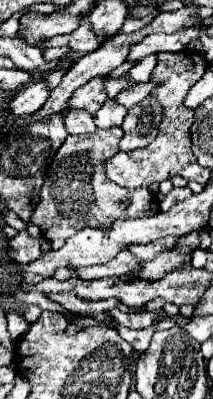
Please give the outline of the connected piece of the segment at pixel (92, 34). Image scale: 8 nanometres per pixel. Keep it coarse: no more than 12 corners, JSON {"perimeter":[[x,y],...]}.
{"perimeter":[[83,18],[77,30],[41,42],[39,48],[69,46],[77,56],[101,48],[109,38]]}

